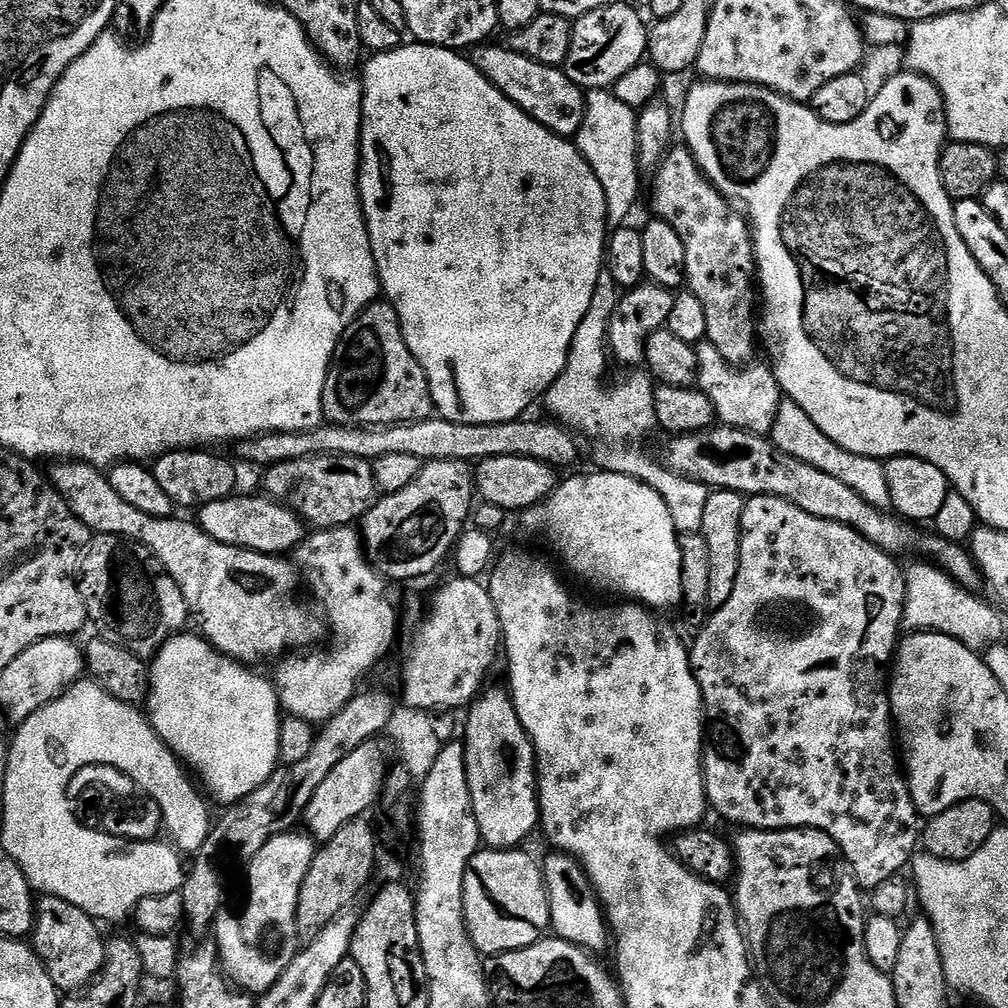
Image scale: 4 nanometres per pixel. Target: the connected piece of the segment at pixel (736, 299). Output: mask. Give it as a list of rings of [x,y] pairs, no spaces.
[[[676,146],[664,155],[664,160],[660,163],[660,167],[654,173],[656,181],[652,184],[652,208],[657,217],[666,222],[670,222],[670,226],[674,226],[674,230],[678,230],[678,238],[682,238],[682,246],[686,246],[686,270],[684,278],[686,281],[687,291],[692,292],[698,298],[698,302],[702,302],[702,306],[706,309],[706,340],[712,343],[729,365],[747,366],[751,365],[757,358],[756,344],[758,348],[758,273],[756,270],[756,245],[752,242],[752,229],[749,221],[746,219],[743,211],[735,212],[733,205],[727,200],[709,180],[704,177],[703,170],[698,166],[698,162],[692,157],[692,151],[687,146]]]

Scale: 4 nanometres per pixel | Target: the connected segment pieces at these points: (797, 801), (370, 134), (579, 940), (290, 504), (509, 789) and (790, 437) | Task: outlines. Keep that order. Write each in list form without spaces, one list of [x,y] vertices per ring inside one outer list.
[[[777,496],[745,499],[740,530],[740,565],[738,582],[734,582],[734,594],[730,594],[730,602],[726,602],[726,606],[711,613],[708,625],[701,630],[696,645],[693,643],[690,648],[692,673],[704,699],[704,715],[710,725],[711,739],[713,736],[718,743],[728,747],[705,747],[704,789],[708,795],[708,807],[722,819],[732,824],[741,824],[739,827],[744,830],[816,828],[825,832],[840,848],[841,856],[847,860],[861,889],[877,888],[882,886],[882,882],[899,877],[903,868],[905,871],[910,857],[917,851],[922,840],[922,817],[916,811],[908,781],[898,763],[892,701],[888,698],[886,687],[886,669],[893,663],[904,622],[905,569],[899,568],[896,565],[899,563],[893,557],[862,538],[862,534],[850,526],[830,522],[826,518],[814,518],[814,514],[806,514],[806,510],[798,510],[798,506]]]
[[[404,42],[400,47],[389,52],[377,52],[371,57],[368,69],[362,75],[362,87],[364,90],[364,105],[362,106],[362,122],[360,123],[360,204],[364,208],[364,221],[368,224],[368,237],[370,246],[374,254],[376,263],[376,273],[380,276],[380,287],[387,303],[394,306],[394,310],[400,319],[402,334],[406,338],[406,346],[418,358],[426,378],[430,382],[432,391],[432,402],[435,411],[443,419],[450,422],[462,422],[463,424],[501,424],[511,420],[519,420],[525,415],[524,412],[532,403],[539,401],[547,393],[548,387],[555,382],[558,374],[568,361],[568,351],[572,349],[574,334],[578,334],[578,325],[582,318],[586,318],[586,310],[590,310],[590,298],[594,298],[594,290],[601,287],[600,272],[606,268],[606,249],[610,239],[610,229],[608,227],[608,215],[606,214],[606,194],[602,194],[602,182],[594,174],[594,170],[582,158],[582,154],[576,149],[575,143],[571,139],[563,136],[555,136],[546,126],[542,126],[534,118],[530,118],[510,98],[504,95],[491,84],[488,79],[476,69],[475,63],[471,59],[463,60],[459,51],[451,48],[439,48],[433,44],[421,44],[419,42]]]
[[[549,851],[549,856],[542,860],[544,870],[544,885],[548,891],[548,901],[550,902],[550,918],[552,919],[551,931],[557,937],[571,944],[577,944],[589,954],[601,954],[600,952],[609,951],[610,948],[610,929],[605,917],[604,910],[596,898],[596,889],[588,881],[588,876],[584,872],[584,867],[577,862],[573,856],[567,856],[565,852]]]
[[[307,456],[271,465],[265,472],[268,473],[264,476],[263,491],[316,530],[355,525],[363,520],[378,499],[374,470],[371,463],[362,458]]]
[[[503,687],[492,688],[481,691],[480,695],[472,701],[467,709],[468,721],[462,724],[462,743],[464,745],[464,757],[466,758],[466,778],[470,786],[470,798],[474,806],[474,818],[478,818],[478,830],[480,831],[481,841],[490,848],[515,848],[519,849],[520,844],[532,831],[537,831],[540,822],[540,790],[536,786],[536,751],[532,745],[532,739],[526,734],[526,730],[522,726],[522,722],[518,718],[516,708],[512,705],[512,697]]]
[[[787,398],[781,399],[770,439],[772,445],[778,450],[782,450],[802,462],[807,462],[809,466],[815,466],[817,470],[823,470],[825,474],[831,474],[834,478],[841,480],[844,485],[850,486],[850,490],[862,494],[862,498],[866,498],[866,502],[870,502],[870,506],[885,507],[885,461],[875,460],[873,456],[854,454],[850,450],[838,446],[838,442],[826,438],[826,434],[822,434],[822,430],[818,430],[818,426],[814,426],[814,422],[808,417],[806,410],[802,410],[802,406],[798,406],[798,402]]]

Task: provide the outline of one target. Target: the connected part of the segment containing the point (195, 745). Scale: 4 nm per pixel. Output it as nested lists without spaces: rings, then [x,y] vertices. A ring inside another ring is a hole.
[[[177,634],[170,637],[156,652],[156,655],[151,657],[150,671],[148,673],[146,715],[148,721],[152,723],[152,728],[160,736],[160,741],[164,743],[177,758],[183,761],[193,773],[200,772],[201,778],[204,779],[205,785],[203,784],[203,787],[205,789],[208,787],[209,790],[212,791],[213,798],[221,800],[224,806],[231,806],[242,798],[246,798],[246,794],[254,794],[254,790],[258,790],[258,786],[265,784],[280,764],[280,751],[278,750],[280,721],[282,719],[280,698],[276,695],[273,681],[269,679],[269,677],[267,680],[266,677],[259,676],[256,672],[251,672],[253,669],[241,664],[239,660],[231,660],[229,656],[223,656],[221,652],[217,652],[203,636],[199,634],[193,634],[193,636],[188,635],[189,634]]]

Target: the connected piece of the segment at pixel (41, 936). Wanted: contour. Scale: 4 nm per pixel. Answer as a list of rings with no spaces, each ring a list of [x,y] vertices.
[[[41,895],[36,905],[36,922],[30,944],[61,993],[76,994],[100,975],[106,959],[106,940],[100,937],[101,925],[90,914],[78,910],[62,898]]]

